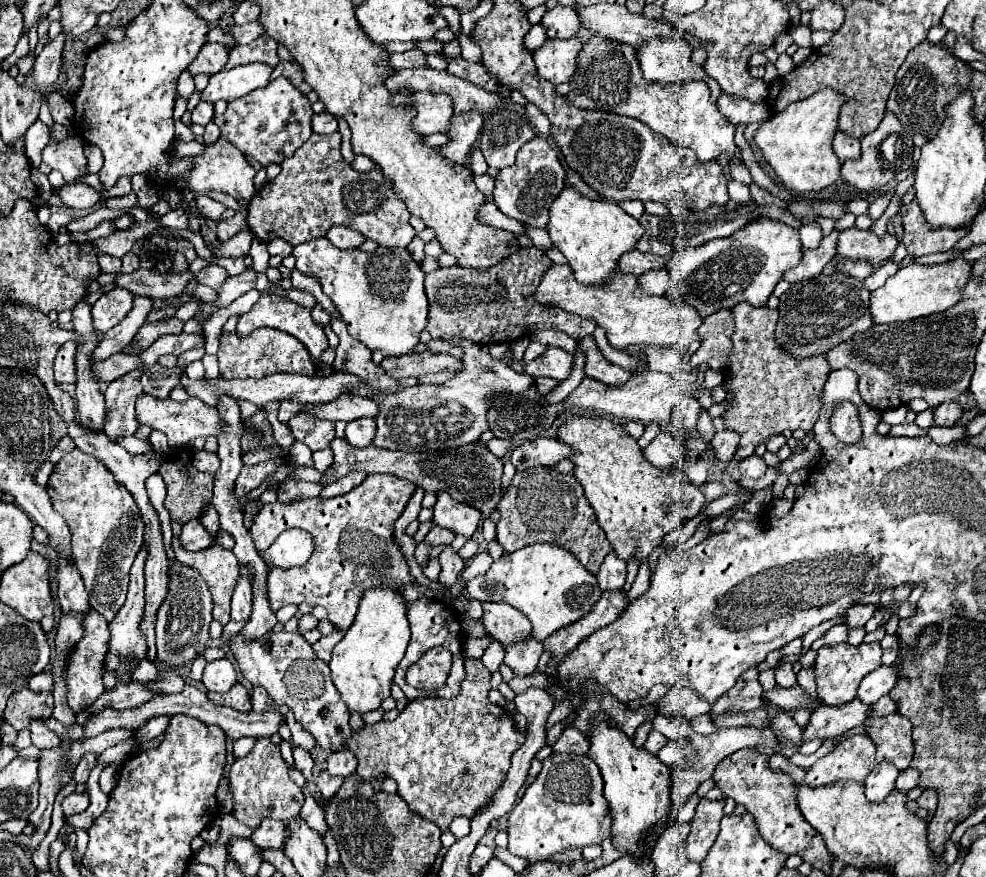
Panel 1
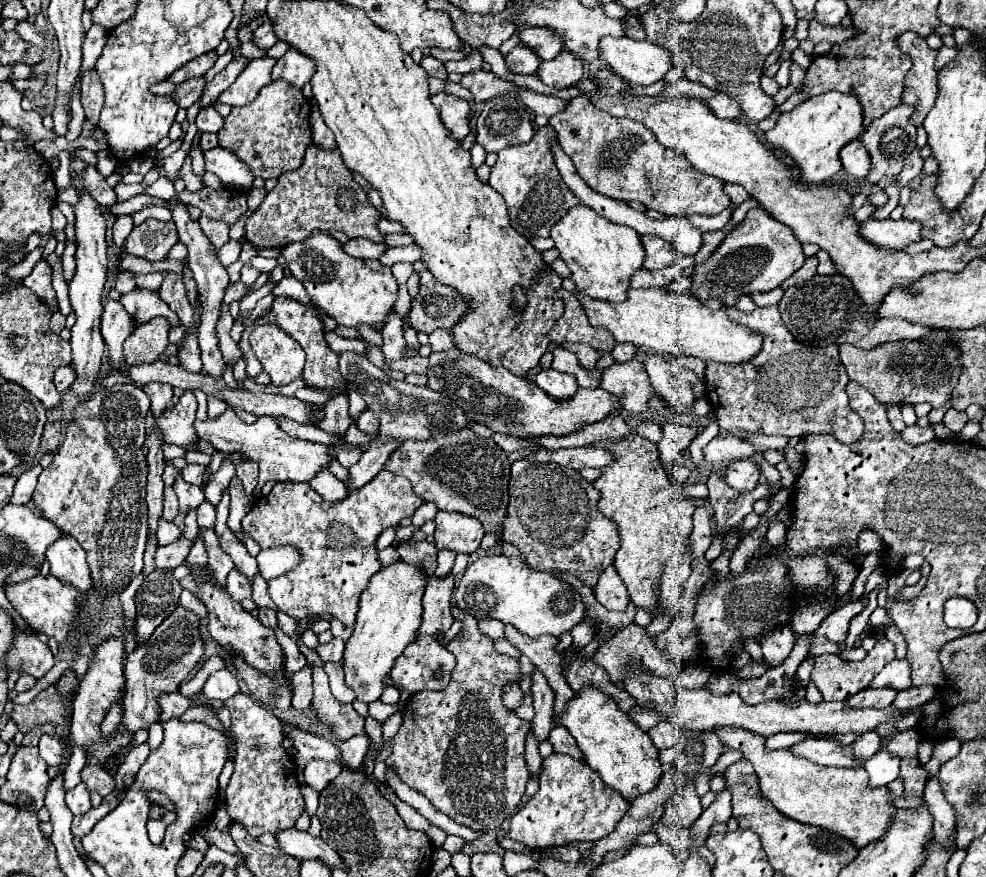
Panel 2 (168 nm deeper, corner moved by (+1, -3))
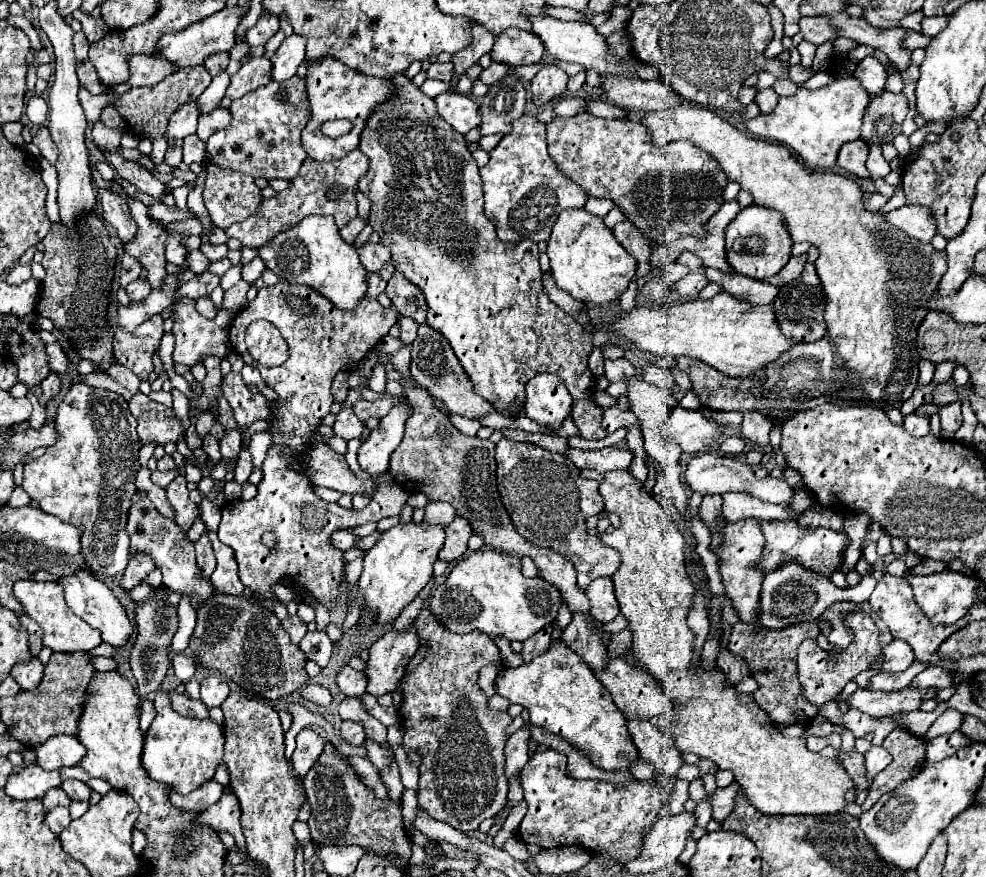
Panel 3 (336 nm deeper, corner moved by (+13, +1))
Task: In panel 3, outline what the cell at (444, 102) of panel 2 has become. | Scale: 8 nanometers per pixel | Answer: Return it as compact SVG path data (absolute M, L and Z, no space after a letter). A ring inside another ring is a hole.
M460 92L438 94L434 102L436 102L438 114L460 134L466 134L468 130L480 124L478 104L466 94L460 94Z

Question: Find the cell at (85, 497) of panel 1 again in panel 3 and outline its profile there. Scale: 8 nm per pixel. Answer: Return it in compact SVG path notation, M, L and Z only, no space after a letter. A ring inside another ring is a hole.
M84 382L74 384L58 406L58 416L54 418L56 442L40 458L24 466L22 488L28 492L30 500L42 512L54 514L64 522L70 522L82 528L82 558L88 564L90 572L98 580L106 580L124 572L128 566L130 538L126 532L128 510L132 506L132 496L136 494L136 474L140 470L138 450L140 438L136 434L136 420L128 410L128 400L120 394L104 388L92 388Z

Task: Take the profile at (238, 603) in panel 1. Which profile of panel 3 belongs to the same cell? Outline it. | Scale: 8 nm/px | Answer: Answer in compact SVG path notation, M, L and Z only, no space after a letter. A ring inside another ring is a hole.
M210 530L210 540L212 540L212 548L214 548L214 556L216 556L216 570L212 572L210 580L216 586L218 592L222 594L230 594L230 596L242 596L244 592L244 584L238 578L238 566L234 560L234 550L224 546L218 540L216 530Z

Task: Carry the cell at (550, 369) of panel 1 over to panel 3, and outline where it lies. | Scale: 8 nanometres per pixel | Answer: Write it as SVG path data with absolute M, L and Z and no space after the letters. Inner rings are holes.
M540 372L526 382L524 414L540 424L558 428L570 414L572 396L556 374Z

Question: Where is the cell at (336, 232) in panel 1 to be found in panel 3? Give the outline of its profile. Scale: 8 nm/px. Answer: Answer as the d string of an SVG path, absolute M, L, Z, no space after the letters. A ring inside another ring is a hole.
M364 242L356 250L358 250L358 256L360 256L360 262L364 264L364 268L368 272L378 272L384 266L384 262L390 260L390 250L386 246L382 246L382 244Z

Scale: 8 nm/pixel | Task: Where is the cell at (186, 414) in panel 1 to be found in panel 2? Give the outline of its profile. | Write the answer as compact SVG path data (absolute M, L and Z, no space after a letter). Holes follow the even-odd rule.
M228 408L216 420L210 420L210 418L206 422L196 420L196 432L198 432L198 438L208 440L216 450L220 450L220 452L244 452L250 456L250 460L260 464L258 485L252 494L254 499L262 497L261 489L268 480L274 480L274 482L286 482L286 480L308 482L322 468L328 468L328 464L332 462L332 458L328 456L328 446L314 444L314 442L300 440L300 438L292 438L278 428L276 418L268 418L268 416L260 416L254 424L244 424L236 416L236 412Z

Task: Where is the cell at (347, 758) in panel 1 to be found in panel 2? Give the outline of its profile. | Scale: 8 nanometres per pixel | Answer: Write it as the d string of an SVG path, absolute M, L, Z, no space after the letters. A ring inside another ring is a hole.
M368 734L348 738L346 742L340 744L342 760L344 760L346 764L350 764L352 768L360 768L362 762L364 762L364 756L368 754L368 746L370 746L370 738L368 738Z

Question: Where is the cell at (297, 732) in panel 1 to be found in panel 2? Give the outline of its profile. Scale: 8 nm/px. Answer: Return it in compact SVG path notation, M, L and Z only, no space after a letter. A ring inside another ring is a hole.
M304 666L302 670L294 672L290 676L292 688L294 688L294 698L292 698L292 706L296 710L306 710L312 702L312 668Z

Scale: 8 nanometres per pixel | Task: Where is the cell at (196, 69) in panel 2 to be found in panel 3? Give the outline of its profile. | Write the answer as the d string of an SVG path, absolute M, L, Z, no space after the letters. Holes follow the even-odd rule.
M132 56L132 80L130 86L154 86L164 80L168 74L176 70L176 62L168 62L166 58L156 56ZM144 62L146 68L140 68Z

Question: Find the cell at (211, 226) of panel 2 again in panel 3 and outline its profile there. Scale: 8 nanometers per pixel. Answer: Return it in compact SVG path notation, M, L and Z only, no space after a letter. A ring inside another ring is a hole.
M189 183L187 185L178 187L172 191L176 205L178 206L179 209L189 210L187 206L187 197L188 194L194 189L194 187L195 184Z

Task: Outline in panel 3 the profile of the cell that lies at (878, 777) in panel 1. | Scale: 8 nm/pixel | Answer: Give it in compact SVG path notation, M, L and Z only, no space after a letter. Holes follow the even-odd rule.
M872 746L864 754L864 758L866 758L866 778L868 778L868 784L870 784L870 780L876 778L878 772L882 772L892 762L892 756L882 746Z

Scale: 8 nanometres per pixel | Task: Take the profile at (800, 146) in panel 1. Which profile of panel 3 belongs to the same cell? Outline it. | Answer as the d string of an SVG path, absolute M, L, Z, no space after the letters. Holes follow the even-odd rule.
M854 76L834 78L828 86L818 90L798 88L794 96L780 98L770 114L746 120L746 130L760 140L776 140L798 152L808 170L824 170L836 164L842 144L858 140L864 110L868 108L868 92Z

